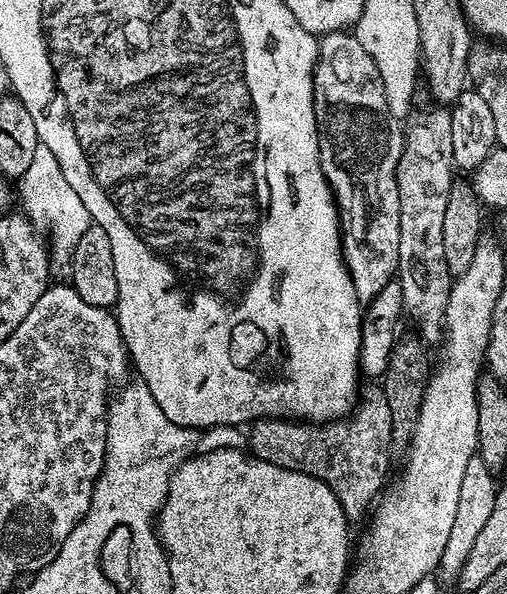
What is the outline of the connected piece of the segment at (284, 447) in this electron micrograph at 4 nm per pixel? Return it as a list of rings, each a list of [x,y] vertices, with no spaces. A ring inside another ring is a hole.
[[[378,383],[362,389],[361,395],[353,411],[342,420],[331,420],[327,424],[312,424],[301,420],[286,418],[268,418],[254,421],[249,428],[249,452],[258,460],[273,465],[276,470],[294,472],[301,476],[311,476],[321,480],[333,490],[337,502],[348,521],[355,522],[368,515],[372,506],[378,501],[385,485],[388,483],[387,467],[393,464],[390,452],[390,435],[393,432],[388,403],[382,387]]]

